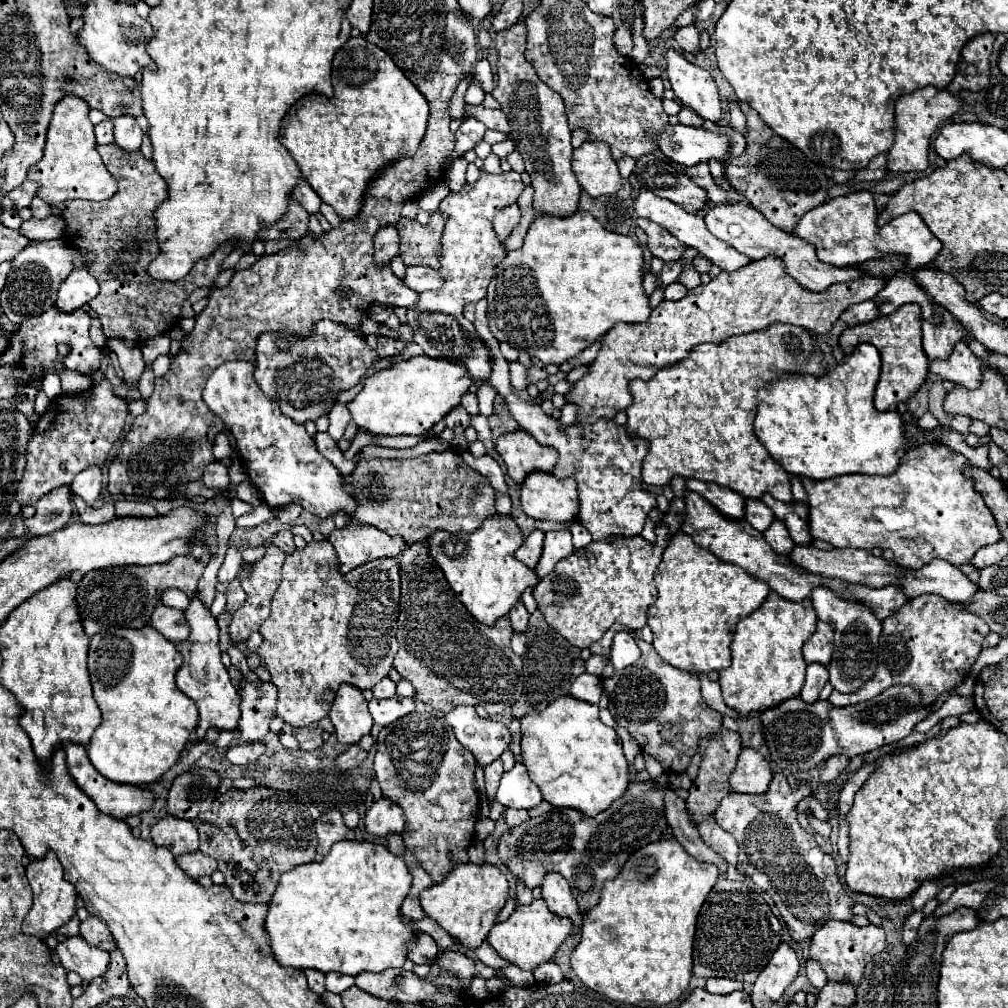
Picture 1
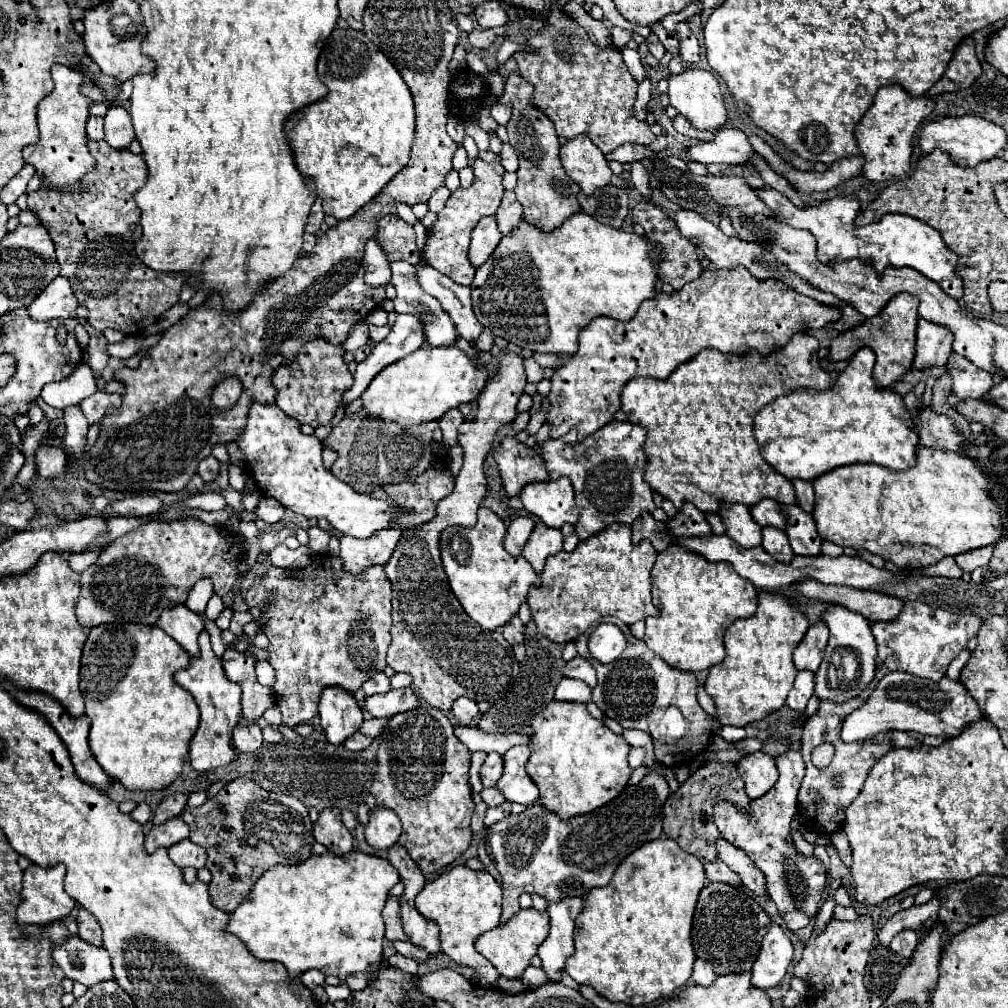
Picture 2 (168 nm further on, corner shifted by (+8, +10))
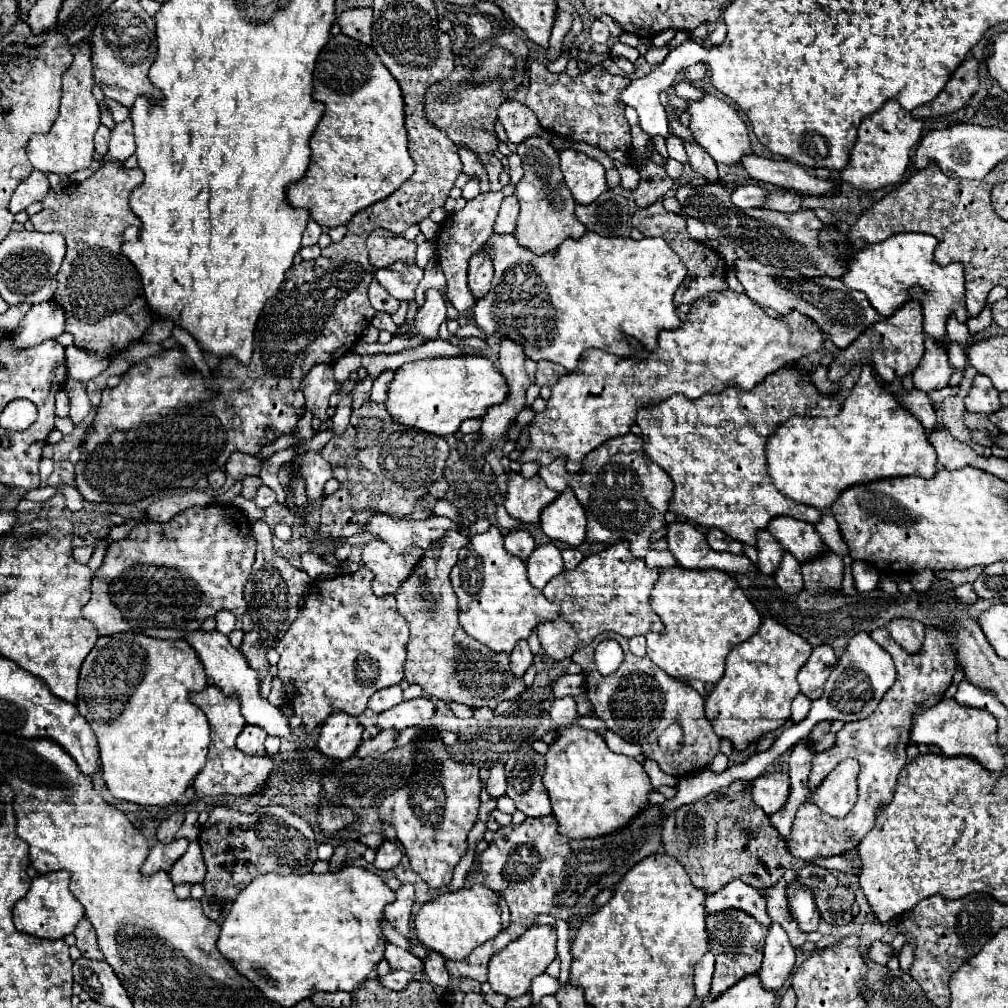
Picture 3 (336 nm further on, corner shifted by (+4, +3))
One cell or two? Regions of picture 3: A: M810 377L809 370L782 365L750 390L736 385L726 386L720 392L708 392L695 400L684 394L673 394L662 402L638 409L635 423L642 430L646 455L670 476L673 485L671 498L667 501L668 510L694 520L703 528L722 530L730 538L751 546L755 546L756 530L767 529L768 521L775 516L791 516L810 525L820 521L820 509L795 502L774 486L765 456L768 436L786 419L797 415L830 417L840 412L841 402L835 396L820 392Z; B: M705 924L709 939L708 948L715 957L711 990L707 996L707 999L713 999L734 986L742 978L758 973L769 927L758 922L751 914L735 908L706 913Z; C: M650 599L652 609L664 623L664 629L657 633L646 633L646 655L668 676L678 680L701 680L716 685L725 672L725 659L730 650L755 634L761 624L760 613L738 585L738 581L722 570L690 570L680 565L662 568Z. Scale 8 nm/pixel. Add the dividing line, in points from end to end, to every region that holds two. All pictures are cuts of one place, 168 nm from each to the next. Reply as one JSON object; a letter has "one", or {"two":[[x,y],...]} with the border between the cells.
{"A":"one","B":"one","C":"one"}

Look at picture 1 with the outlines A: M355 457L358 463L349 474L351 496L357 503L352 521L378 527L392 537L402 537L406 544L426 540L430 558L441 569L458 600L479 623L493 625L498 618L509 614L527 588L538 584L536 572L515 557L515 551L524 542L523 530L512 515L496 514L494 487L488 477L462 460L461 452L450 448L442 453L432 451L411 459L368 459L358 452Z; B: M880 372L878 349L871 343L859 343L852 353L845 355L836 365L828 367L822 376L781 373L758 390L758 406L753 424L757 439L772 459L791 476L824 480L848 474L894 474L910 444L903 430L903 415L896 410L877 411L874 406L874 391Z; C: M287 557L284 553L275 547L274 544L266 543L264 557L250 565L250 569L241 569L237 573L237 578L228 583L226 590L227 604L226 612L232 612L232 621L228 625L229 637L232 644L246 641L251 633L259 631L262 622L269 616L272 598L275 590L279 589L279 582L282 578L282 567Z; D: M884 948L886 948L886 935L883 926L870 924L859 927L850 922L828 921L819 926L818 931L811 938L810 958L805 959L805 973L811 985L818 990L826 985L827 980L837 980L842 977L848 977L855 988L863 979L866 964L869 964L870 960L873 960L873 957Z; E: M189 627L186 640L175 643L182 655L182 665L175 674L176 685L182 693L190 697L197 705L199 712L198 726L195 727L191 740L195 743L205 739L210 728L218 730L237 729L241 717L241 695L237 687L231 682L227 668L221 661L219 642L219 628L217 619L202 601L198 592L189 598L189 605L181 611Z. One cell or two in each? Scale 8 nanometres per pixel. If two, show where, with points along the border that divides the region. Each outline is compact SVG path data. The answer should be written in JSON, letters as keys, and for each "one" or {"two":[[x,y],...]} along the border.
{"A":{"two":[[495,514],[490,515],[470,533],[438,529],[426,540]]},"B":"one","C":{"two":[[236,578],[239,580],[241,589],[245,594],[245,600],[232,612]]},"D":{"two":[[810,958],[815,958],[819,962],[827,979]]},"E":"one"}

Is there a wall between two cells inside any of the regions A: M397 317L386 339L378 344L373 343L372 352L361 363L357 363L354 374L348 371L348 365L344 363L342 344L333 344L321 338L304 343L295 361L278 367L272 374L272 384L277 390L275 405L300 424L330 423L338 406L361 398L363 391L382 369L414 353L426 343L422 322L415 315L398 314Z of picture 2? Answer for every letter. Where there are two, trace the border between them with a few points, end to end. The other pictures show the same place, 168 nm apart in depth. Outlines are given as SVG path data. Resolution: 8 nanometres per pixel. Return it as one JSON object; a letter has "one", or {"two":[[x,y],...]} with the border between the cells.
{"A":{"two":[[353,374],[353,383],[342,394],[339,401],[341,403]]}}

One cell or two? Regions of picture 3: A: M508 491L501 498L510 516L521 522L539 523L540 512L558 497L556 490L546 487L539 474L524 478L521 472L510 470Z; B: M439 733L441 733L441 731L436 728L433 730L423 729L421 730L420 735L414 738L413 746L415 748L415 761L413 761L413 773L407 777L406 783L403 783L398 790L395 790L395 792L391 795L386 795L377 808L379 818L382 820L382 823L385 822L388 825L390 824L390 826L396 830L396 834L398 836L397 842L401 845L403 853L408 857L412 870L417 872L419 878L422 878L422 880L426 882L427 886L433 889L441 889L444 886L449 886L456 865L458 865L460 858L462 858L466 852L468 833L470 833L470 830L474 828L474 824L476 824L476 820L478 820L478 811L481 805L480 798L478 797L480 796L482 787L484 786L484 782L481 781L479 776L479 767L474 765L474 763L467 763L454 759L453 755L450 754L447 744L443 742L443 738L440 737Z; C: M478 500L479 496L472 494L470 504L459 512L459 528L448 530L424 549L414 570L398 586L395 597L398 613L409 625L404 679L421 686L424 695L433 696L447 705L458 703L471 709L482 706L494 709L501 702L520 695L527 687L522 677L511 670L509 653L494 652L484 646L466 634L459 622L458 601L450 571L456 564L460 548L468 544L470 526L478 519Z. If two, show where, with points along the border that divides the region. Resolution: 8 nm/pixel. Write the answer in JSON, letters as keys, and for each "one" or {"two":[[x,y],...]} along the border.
{"A":"one","B":"one","C":"one"}

